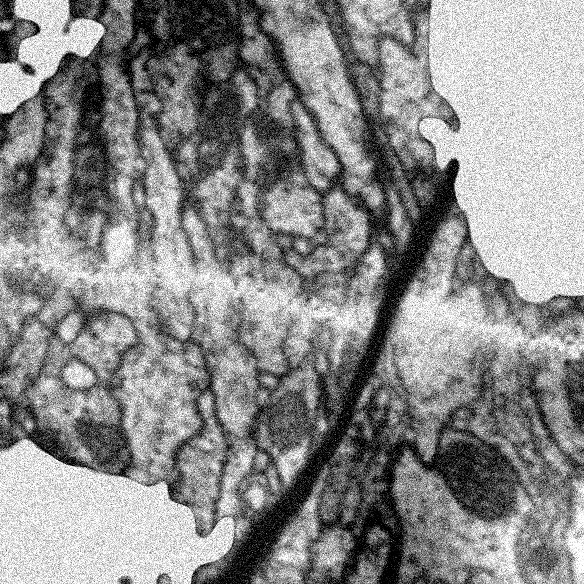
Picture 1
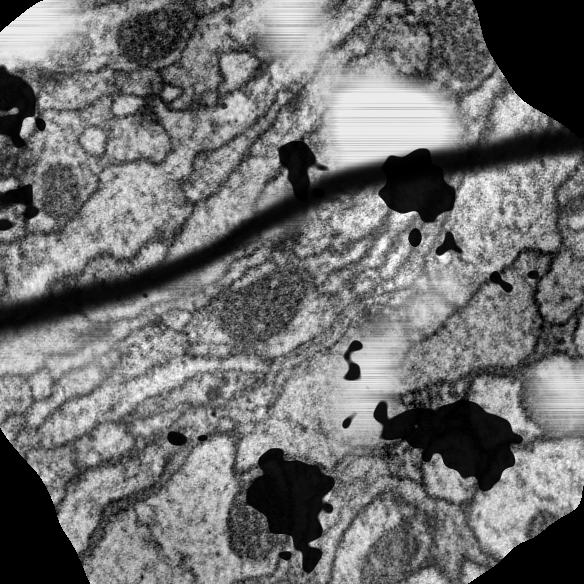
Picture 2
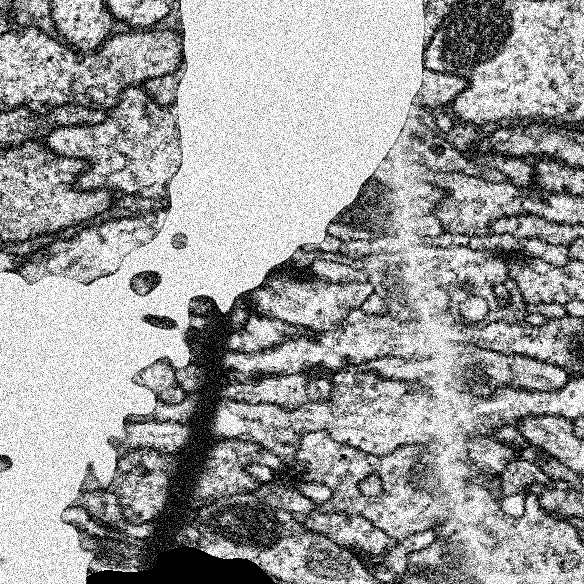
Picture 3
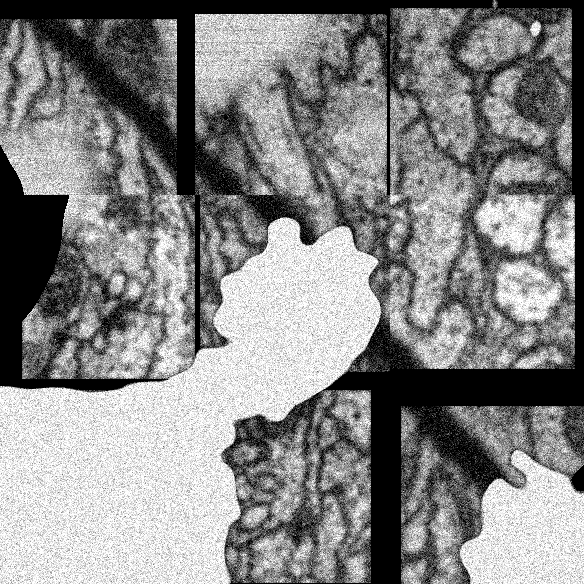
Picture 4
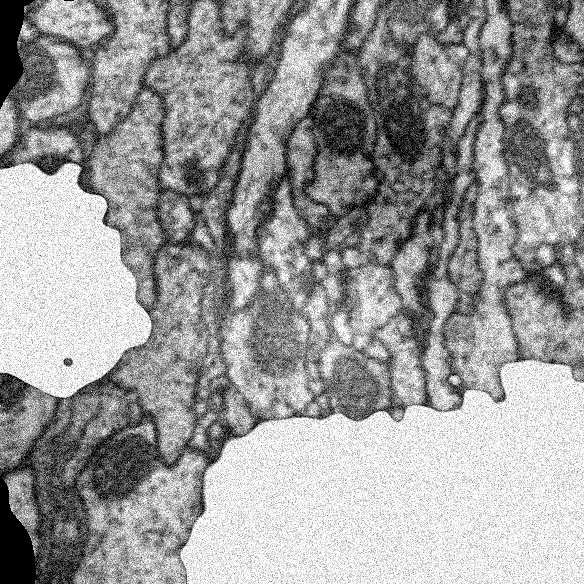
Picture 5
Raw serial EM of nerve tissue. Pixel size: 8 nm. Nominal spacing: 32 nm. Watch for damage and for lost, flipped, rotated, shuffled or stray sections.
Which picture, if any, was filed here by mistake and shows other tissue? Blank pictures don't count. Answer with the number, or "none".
none

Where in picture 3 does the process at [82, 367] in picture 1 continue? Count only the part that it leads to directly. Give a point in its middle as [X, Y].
[371, 487]

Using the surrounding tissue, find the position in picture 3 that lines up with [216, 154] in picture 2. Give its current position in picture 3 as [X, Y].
[274, 400]

